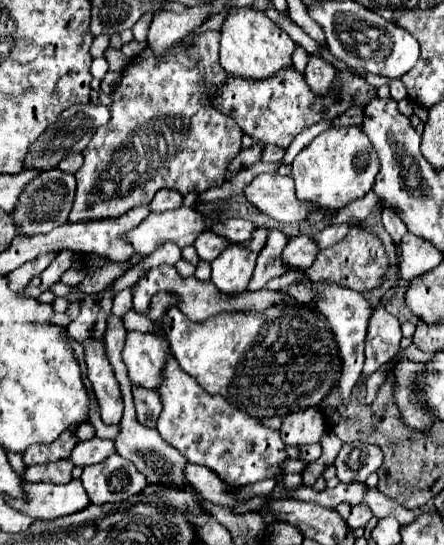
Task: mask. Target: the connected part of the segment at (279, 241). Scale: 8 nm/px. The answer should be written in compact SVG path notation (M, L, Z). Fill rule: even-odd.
M270 230L268 234L268 242L264 246L264 250L258 254L258 262L256 262L256 268L254 268L254 274L248 282L248 292L256 292L256 290L264 290L266 288L266 282L276 278L276 276L282 276L286 270L284 270L284 264L280 262L280 254L284 250L284 246L288 244L288 236L282 234L280 230Z

